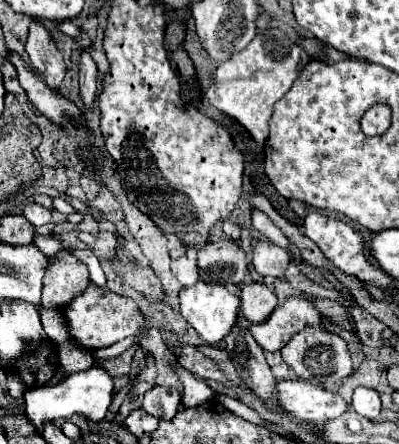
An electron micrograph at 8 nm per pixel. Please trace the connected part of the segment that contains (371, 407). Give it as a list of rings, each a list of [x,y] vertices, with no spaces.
[[[357,387],[353,393],[353,403],[351,407],[365,419],[375,421],[379,411],[381,411],[381,399],[379,393],[375,389],[369,387]]]

